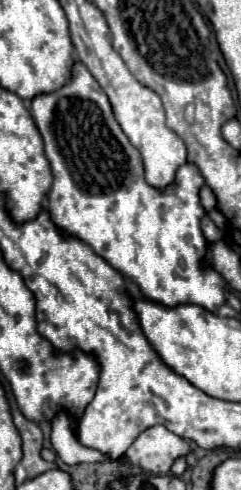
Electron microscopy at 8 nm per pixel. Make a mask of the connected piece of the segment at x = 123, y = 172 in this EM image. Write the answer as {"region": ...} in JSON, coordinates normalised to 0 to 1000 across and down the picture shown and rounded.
{"region":[[[336,127],[303,135],[295,151],[303,163],[253,184],[170,192],[129,204],[129,233],[178,278],[187,318],[220,347],[220,380],[203,388],[195,420],[228,461],[261,469],[270,482],[311,482],[378,502],[402,522],[436,527],[436,535],[452,535],[485,555],[552,571],[602,612],[676,620],[693,629],[743,620],[817,620],[900,641],[909,624],[934,620],[934,571],[892,551],[851,551],[851,543],[834,543],[859,490],[842,486],[826,461],[834,445],[851,441],[851,429],[826,416],[826,384],[851,376],[851,367],[817,339],[759,335],[701,384],[627,384],[593,363],[585,314],[485,253],[427,180]]]}

